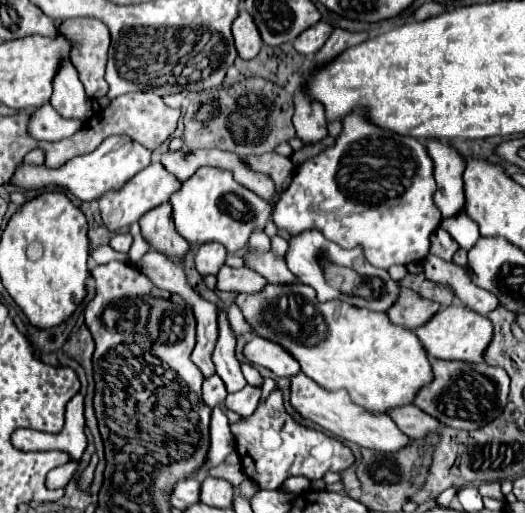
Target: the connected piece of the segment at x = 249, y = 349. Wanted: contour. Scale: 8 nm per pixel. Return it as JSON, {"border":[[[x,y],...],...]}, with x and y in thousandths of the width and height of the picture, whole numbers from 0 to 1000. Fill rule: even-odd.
{"border":[[[495,655],[476,659],[469,667],[461,690],[465,690],[469,706],[476,706],[484,713],[510,717],[530,737],[537,737],[537,733],[552,737],[564,725],[571,725],[571,710],[545,682],[533,682],[533,674],[526,674],[522,667],[507,667]]]}

